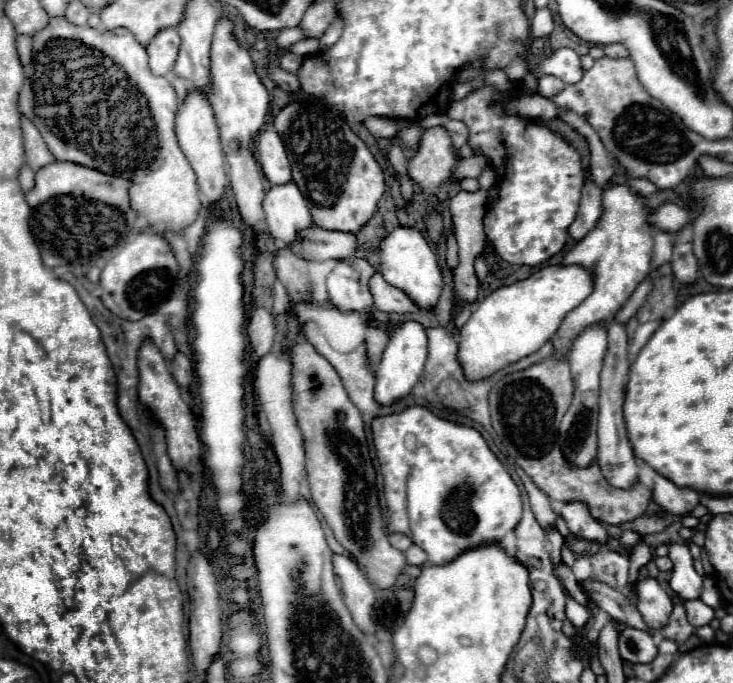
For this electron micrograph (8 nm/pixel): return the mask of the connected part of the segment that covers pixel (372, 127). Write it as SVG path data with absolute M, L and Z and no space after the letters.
M367 117L363 121L367 131L375 137L395 137L395 121L383 117Z

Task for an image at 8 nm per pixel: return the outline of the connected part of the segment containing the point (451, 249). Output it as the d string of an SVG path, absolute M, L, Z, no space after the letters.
M451 233L449 237L447 237L447 265L449 265L449 269L455 269L457 267L457 241L455 241L455 235Z

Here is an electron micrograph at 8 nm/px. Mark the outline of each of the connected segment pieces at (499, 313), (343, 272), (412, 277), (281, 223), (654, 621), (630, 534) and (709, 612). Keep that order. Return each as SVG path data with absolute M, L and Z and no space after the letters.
M559 263L489 293L461 329L459 363L467 379L485 379L505 365L539 351L557 333L565 315L591 295L593 285L595 275L585 267Z
M343 259L327 277L329 301L341 313L363 313L375 307L369 279L377 273L365 259Z
M397 225L391 233L385 233L379 243L379 259L379 271L387 283L403 289L421 309L433 309L437 305L443 287L443 277L435 253L419 229Z
M293 181L283 183L283 185L273 185L265 193L263 211L265 211L269 233L273 235L273 239L283 241L283 243L293 241L297 231L313 223L307 203L297 183Z
M643 579L637 585L637 609L649 629L661 629L669 623L673 601L655 579Z
M627 529L627 531L623 531L623 535L621 535L621 545L623 545L623 549L627 549L629 553L641 543L641 535L637 533L637 531L631 531L631 529Z
M701 599L687 601L687 603L685 603L685 609L687 609L689 623L691 623L693 627L709 625L709 621L715 617L715 615L713 615L713 609L711 609L709 605L705 605Z

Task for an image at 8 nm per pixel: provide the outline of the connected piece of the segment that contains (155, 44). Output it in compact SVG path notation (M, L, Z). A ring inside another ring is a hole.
M173 27L161 29L153 41L147 45L147 55L149 55L149 69L155 75L167 75L177 59L179 51L179 35Z

